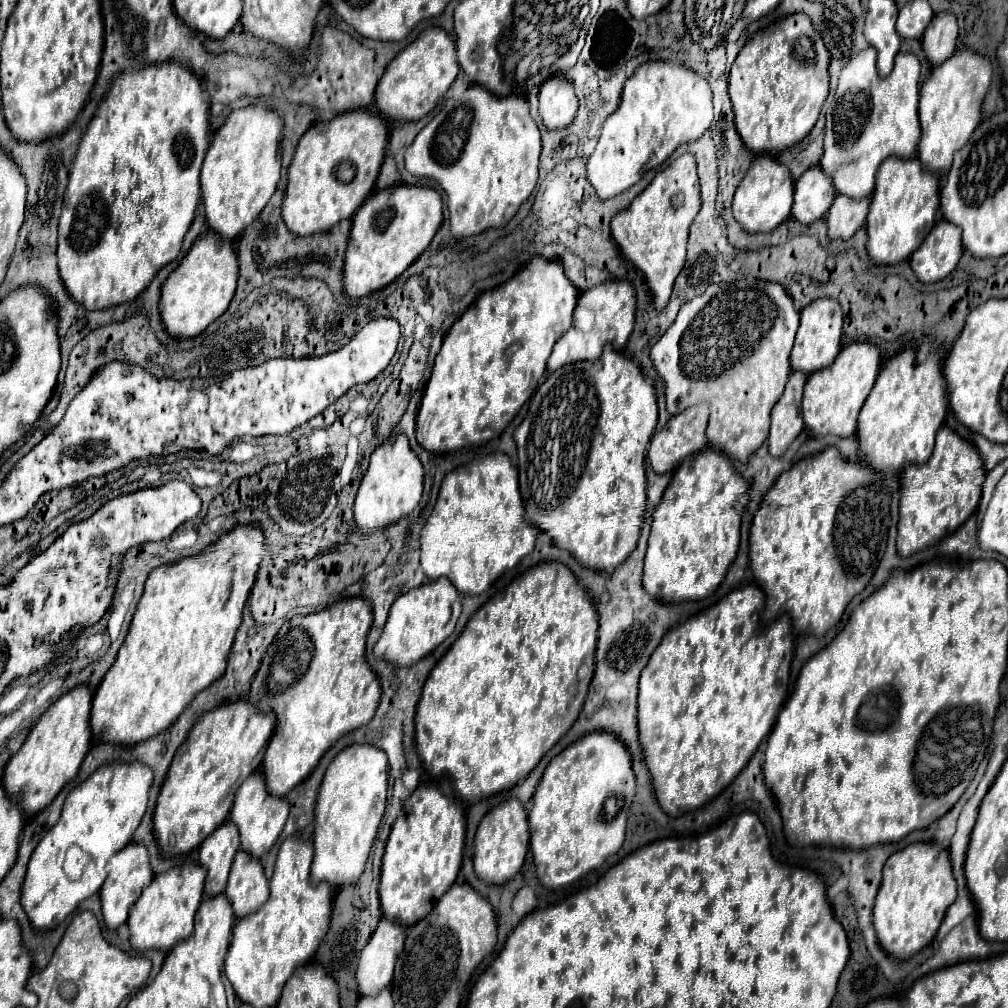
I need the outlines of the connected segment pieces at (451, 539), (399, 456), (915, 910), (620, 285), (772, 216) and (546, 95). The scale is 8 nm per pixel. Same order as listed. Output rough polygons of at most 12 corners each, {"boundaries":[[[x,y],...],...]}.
{"boundaries":[[[506,454],[442,480],[420,566],[482,594],[532,552]],[[406,436],[372,452],[356,494],[360,532],[408,516],[424,468]],[[916,842],[884,864],[876,936],[906,960],[956,900],[950,854]],[[608,280],[580,294],[570,330],[554,344],[548,372],[622,350],[636,292]],[[754,158],[732,212],[746,232],[790,216],[794,180],[776,158]],[[552,76],[538,94],[546,128],[566,128],[578,110],[568,78]]]}

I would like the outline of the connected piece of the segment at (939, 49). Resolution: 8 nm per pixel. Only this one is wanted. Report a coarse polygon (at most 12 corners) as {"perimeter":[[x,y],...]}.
{"perimeter":[[936,14],[922,36],[932,66],[956,50],[956,16]]}

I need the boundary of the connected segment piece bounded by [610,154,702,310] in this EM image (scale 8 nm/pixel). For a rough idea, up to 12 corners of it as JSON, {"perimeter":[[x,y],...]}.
{"perimeter":[[690,154],[612,218],[612,238],[668,304],[700,212]]}

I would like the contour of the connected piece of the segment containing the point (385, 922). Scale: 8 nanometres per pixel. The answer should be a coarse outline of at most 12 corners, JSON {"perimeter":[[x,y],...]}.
{"perimeter":[[382,918],[358,962],[358,990],[392,982],[406,926]]}

